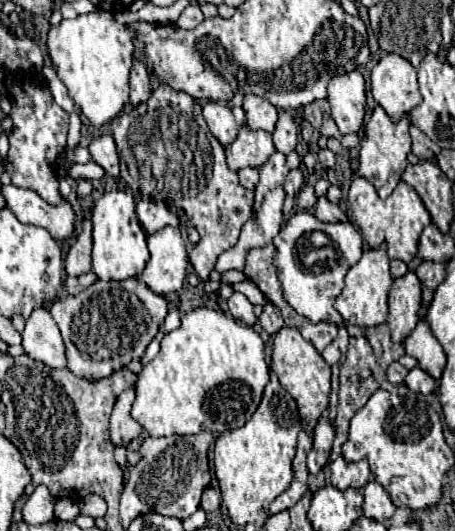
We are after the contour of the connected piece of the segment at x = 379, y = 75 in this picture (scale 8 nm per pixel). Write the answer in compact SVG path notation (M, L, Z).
M397 54L383 56L371 70L371 92L393 122L423 100L417 86L417 70Z

